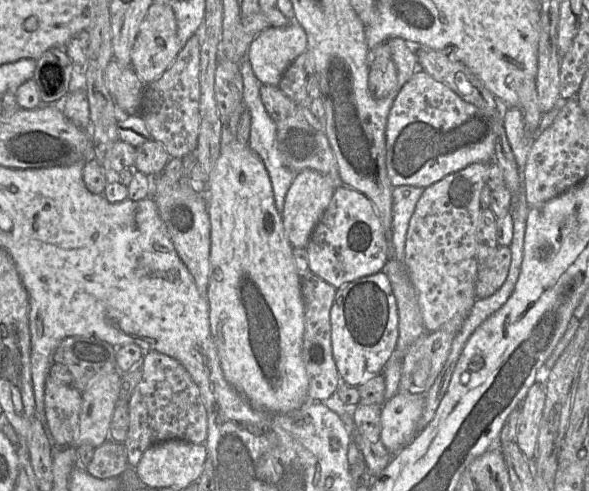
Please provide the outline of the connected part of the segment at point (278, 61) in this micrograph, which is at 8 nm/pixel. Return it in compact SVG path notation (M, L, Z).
M291 22L258 34L249 45L246 59L260 83L278 87L287 68L307 49L305 30Z

